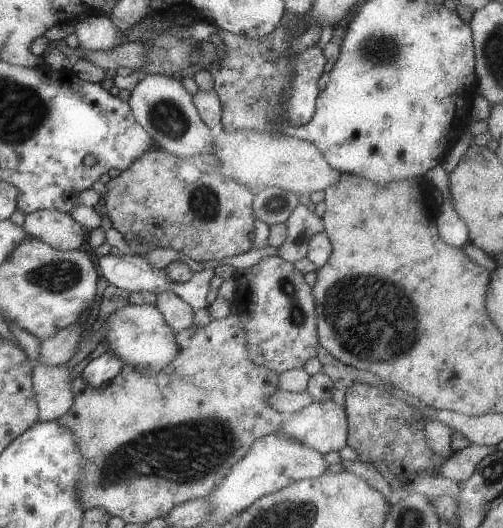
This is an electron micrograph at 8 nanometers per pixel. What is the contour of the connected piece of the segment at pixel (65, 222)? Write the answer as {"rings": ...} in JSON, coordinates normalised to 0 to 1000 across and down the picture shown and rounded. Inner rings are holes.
{"rings":[[[76,396],[58,407],[50,407],[42,434],[52,447],[74,451],[105,472],[121,475],[153,472],[163,462],[171,439],[165,428],[159,428],[135,403],[99,396]]]}

